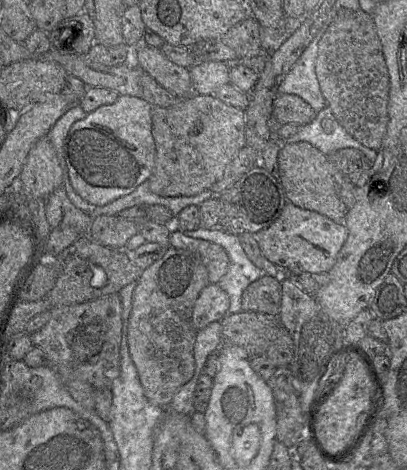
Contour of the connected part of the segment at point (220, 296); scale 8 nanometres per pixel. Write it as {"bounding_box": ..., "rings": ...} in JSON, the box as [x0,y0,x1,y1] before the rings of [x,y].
{"bounding_box":[192,283,229,331],"rings":[[[209,283],[198,295],[192,309],[192,323],[199,331],[215,321],[221,321],[228,313],[229,295],[217,283]]]}

